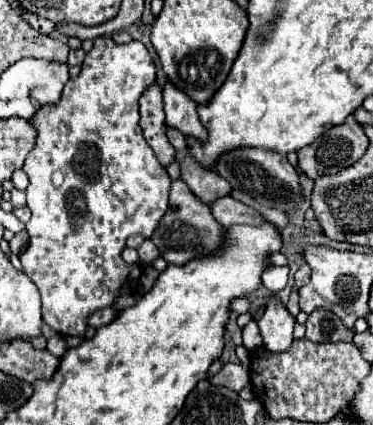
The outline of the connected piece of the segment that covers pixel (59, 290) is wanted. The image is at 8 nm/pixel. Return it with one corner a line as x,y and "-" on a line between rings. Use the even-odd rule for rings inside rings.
103,35
103,37
97,37
95,39
95,45
93,49
85,55
85,61
81,65
81,73
75,77
75,79
69,79
69,83
65,85
63,89
63,95
61,99
55,103
55,105
47,105
43,109
39,109
31,119
29,123
33,125
35,129
35,145
31,149
31,153
27,155
25,163
23,163
23,171
29,175
29,187
27,187
27,207
31,209
31,219
27,221
27,233
29,233
29,247
25,253
19,255
21,259
21,267
23,271
31,277
31,281
37,285
39,293
41,293
41,299
43,299
43,321
55,329
57,333
61,335
71,335
71,337
85,337
85,331
87,331
87,319
91,313
103,309
103,307
109,307
113,305
113,301
121,295
129,295
133,291
133,285
137,283
137,279
141,277
141,265
127,265
123,259
121,259
121,251
125,247
125,241
129,235
133,233
141,233
143,237
151,237
161,221
161,217
165,215
167,211
167,201
169,201
169,185
171,185
171,179
165,171
165,167
157,161
153,149
147,145
147,141
143,139
143,133
141,133
141,127
139,127
139,95
145,91
145,87
149,87
151,83
155,81
155,65
153,65
153,59
147,51
147,47
141,43
141,41
131,41
127,45
117,45
113,43
111,37
-
53,171
63,171
65,175
65,181
55,187
53,181
51,181
51,175

